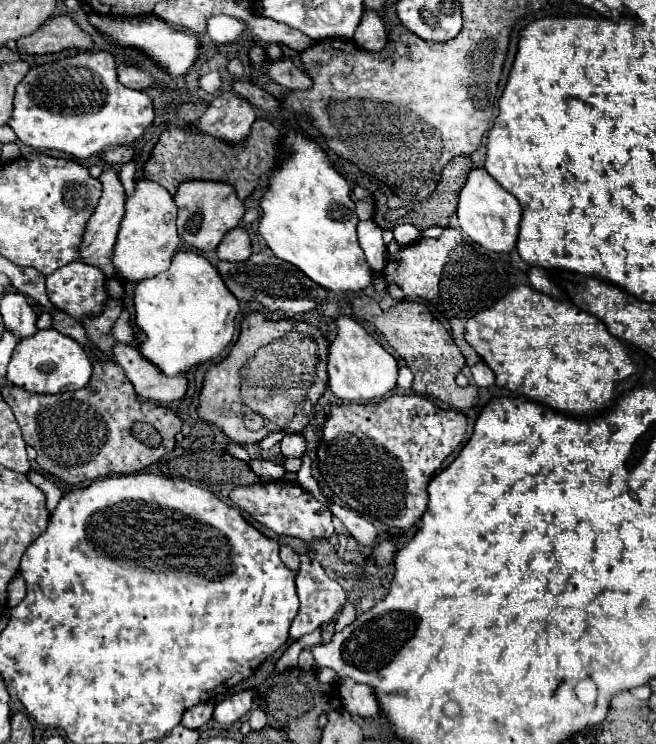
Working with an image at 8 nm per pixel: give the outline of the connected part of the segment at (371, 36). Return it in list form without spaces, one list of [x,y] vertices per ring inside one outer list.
[[[366,12],[362,16],[362,22],[354,34],[354,42],[368,52],[380,52],[384,48],[384,22],[376,12]]]

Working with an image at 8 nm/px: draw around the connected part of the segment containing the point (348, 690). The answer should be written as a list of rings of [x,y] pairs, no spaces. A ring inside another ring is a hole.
[[[350,678],[340,680],[340,698],[344,702],[344,708],[350,714],[356,714],[362,718],[380,716],[380,704],[376,700],[376,692],[368,684],[358,684]]]

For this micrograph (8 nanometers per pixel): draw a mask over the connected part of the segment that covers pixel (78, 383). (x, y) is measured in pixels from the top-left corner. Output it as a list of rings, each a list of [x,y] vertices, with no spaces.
[[[38,330],[34,336],[24,338],[16,344],[12,352],[12,360],[8,364],[6,380],[14,386],[20,386],[34,394],[60,394],[80,390],[90,382],[92,362],[86,350],[72,338],[56,332],[56,330]]]

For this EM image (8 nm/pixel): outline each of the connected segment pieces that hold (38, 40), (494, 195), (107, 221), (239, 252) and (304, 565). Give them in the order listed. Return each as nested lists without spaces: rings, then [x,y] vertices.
[[[68,16],[52,18],[44,26],[40,26],[34,34],[18,40],[18,52],[32,56],[58,54],[68,48],[80,48],[80,50],[94,48],[92,38],[86,36]]]
[[[474,168],[468,172],[466,184],[460,190],[456,212],[460,228],[482,248],[490,252],[512,252],[512,248],[516,246],[520,226],[520,204],[510,192],[504,192],[504,188],[500,188],[484,168]]]
[[[106,170],[102,176],[100,176],[102,184],[104,184],[104,190],[102,190],[102,198],[98,202],[98,208],[94,210],[94,216],[88,220],[86,224],[86,230],[84,230],[84,236],[82,236],[82,244],[78,248],[78,260],[84,262],[86,266],[94,266],[98,268],[100,272],[106,274],[106,278],[112,278],[114,276],[114,266],[110,262],[110,256],[112,256],[112,250],[114,250],[114,244],[116,244],[116,236],[118,236],[118,228],[120,228],[120,222],[124,218],[124,202],[126,202],[126,196],[124,196],[124,188],[116,176],[114,170]]]
[[[238,226],[238,228],[232,228],[222,244],[216,248],[216,256],[220,260],[228,260],[228,262],[244,262],[248,260],[252,254],[252,246],[250,246],[250,238],[248,238],[248,232]]]
[[[300,556],[300,572],[296,576],[296,590],[300,598],[300,612],[290,626],[290,632],[288,632],[290,640],[298,640],[300,636],[316,630],[320,624],[330,622],[336,616],[336,612],[346,604],[346,594],[342,586],[316,560],[308,556]]]

